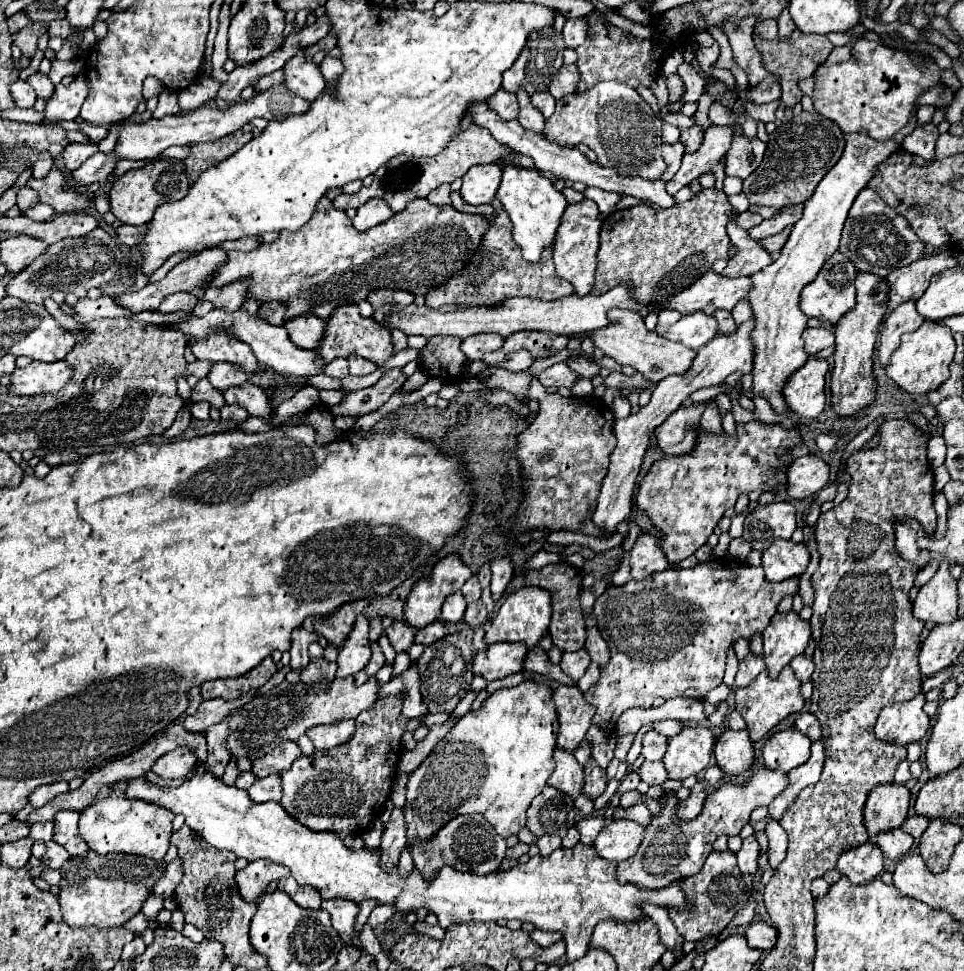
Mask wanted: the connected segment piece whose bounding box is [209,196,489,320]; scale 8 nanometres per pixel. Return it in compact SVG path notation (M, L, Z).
M321 198L317 202L317 210L309 224L301 226L297 232L281 232L281 236L271 242L263 244L251 252L229 252L227 264L215 272L209 286L225 286L239 278L251 278L249 296L267 304L271 300L287 302L287 318L315 312L321 320L327 320L329 314L341 304L355 304L367 298L369 290L375 288L399 288L411 294L427 294L429 288L447 282L455 272L463 268L463 258L467 260L477 252L483 232L489 228L489 220L475 214L457 212L453 206L435 206L429 200L413 200L407 208L387 222L373 226L367 232L357 232L351 224L351 218L333 206L329 198Z

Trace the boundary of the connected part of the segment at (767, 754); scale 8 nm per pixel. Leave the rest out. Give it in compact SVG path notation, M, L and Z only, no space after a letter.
M795 728L775 732L763 746L765 766L771 770L791 772L809 760L811 740Z

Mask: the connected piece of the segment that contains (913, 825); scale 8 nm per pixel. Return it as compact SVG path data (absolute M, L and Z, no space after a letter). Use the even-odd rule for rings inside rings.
M909 816L909 818L903 822L901 828L903 828L907 834L919 838L919 836L927 830L927 826L929 826L929 820L923 820L921 816Z

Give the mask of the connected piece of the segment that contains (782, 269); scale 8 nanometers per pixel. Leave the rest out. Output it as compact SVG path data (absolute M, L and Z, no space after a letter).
M865 132L845 134L845 140L847 146L843 150L843 156L819 182L815 194L805 202L803 216L793 226L791 236L781 250L781 256L771 266L751 276L753 292L749 292L749 300L757 318L757 336L753 336L755 346L753 392L767 398L771 408L783 416L791 416L791 410L787 408L781 394L785 380L809 358L807 352L803 350L801 340L801 334L807 328L807 316L799 308L801 288L813 282L817 278L817 272L823 268L825 260L829 260L829 256L837 252L847 212L857 194L875 176L877 166L899 150L899 144L895 140L873 140L865 136Z

